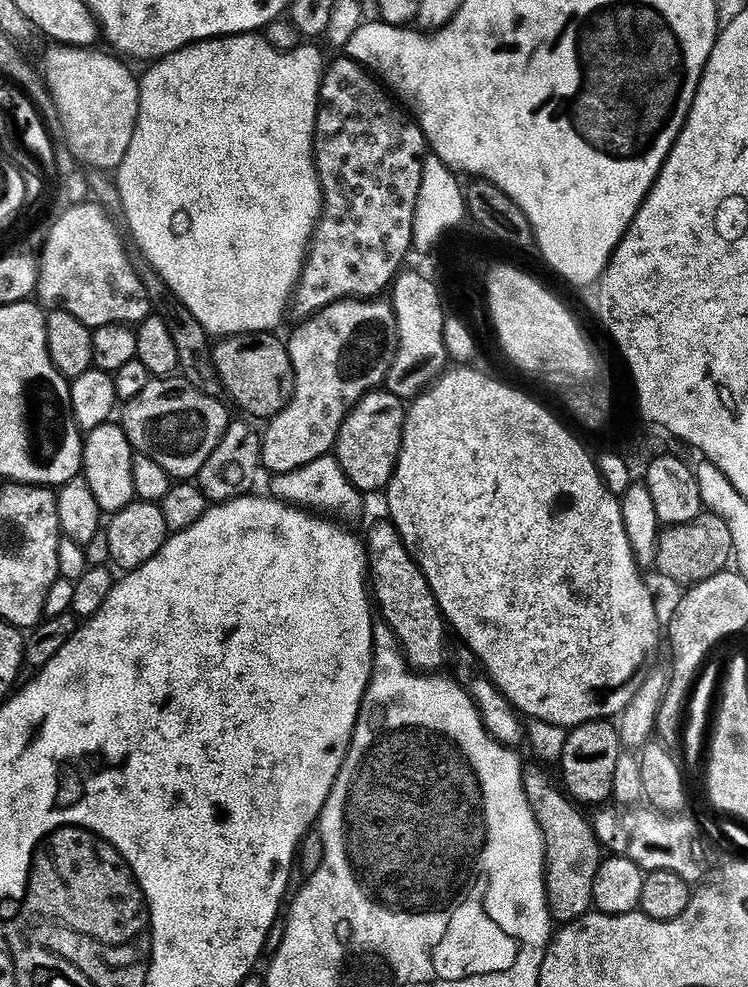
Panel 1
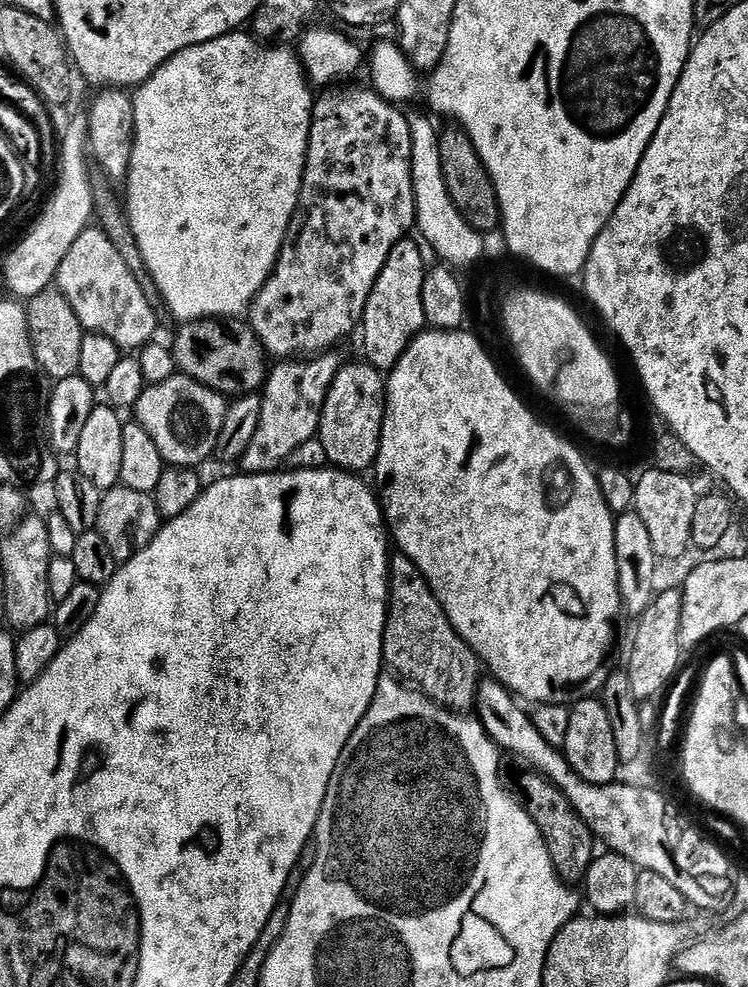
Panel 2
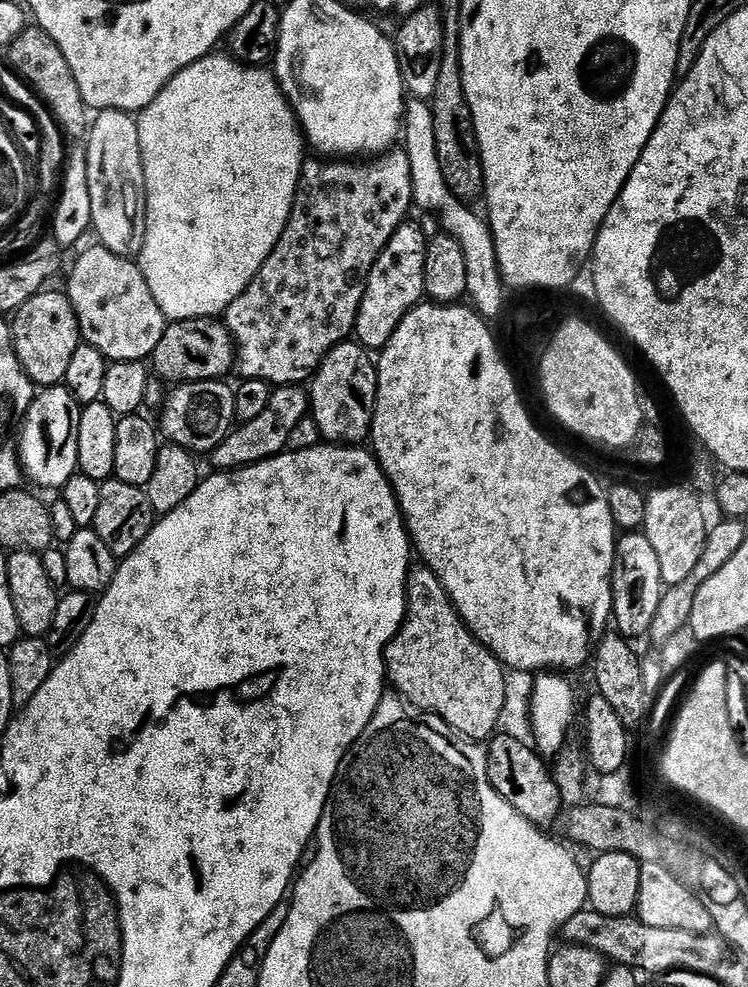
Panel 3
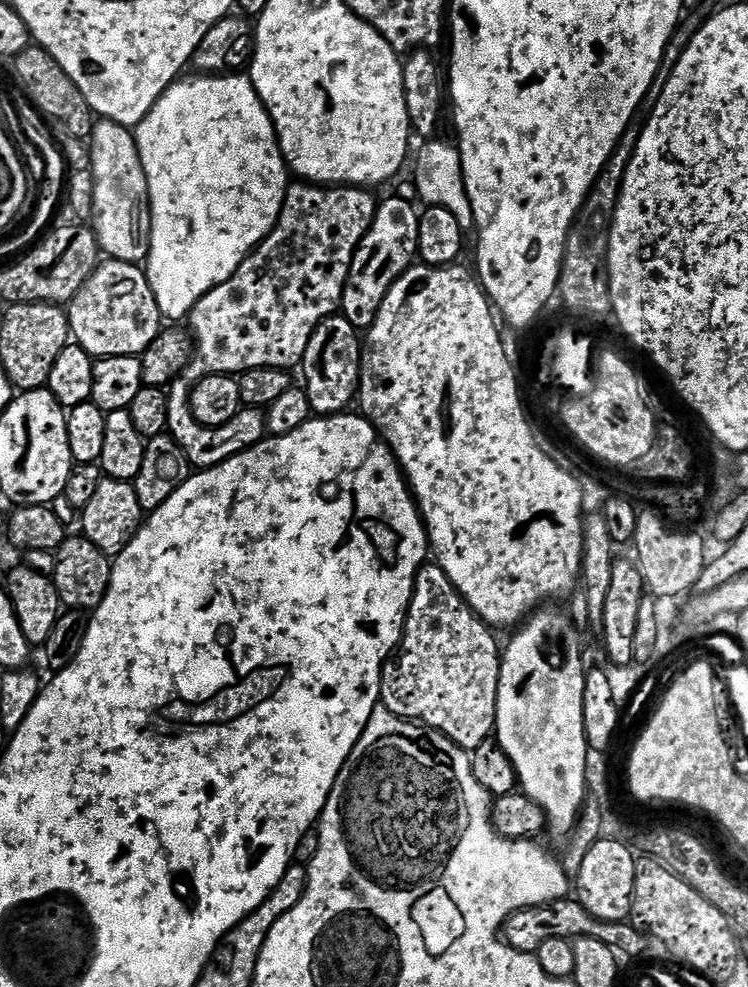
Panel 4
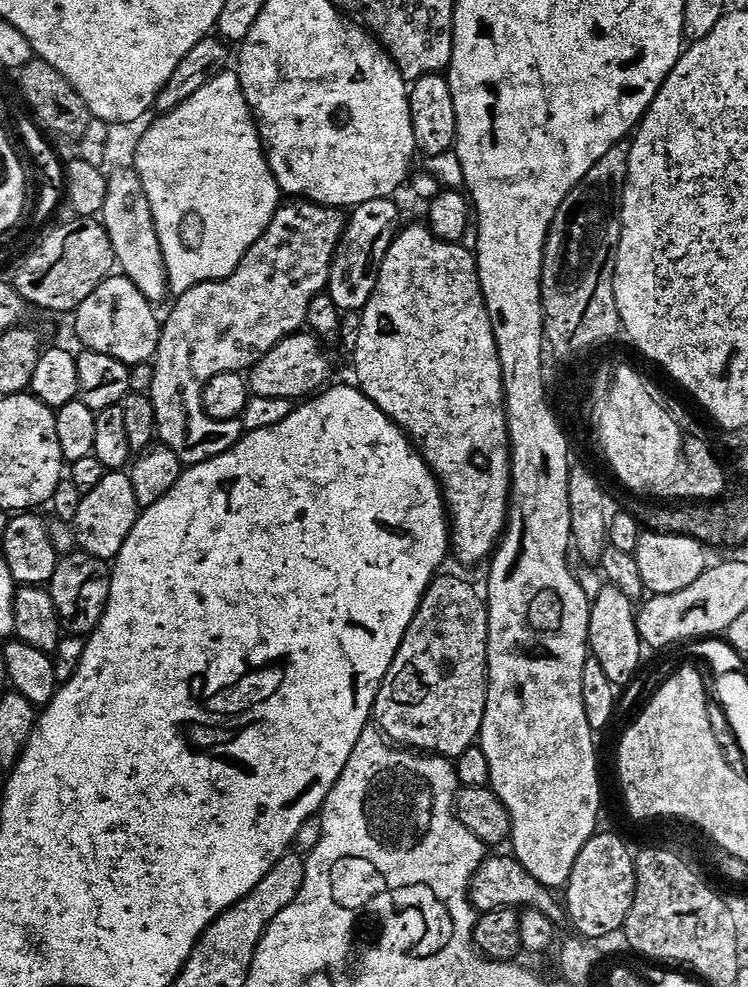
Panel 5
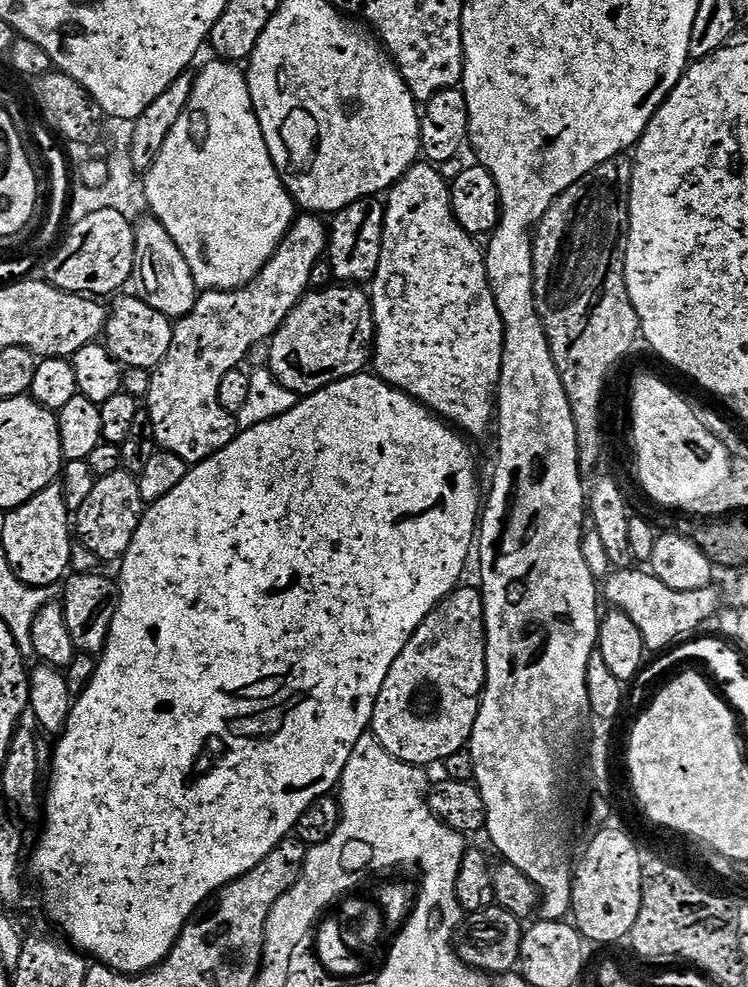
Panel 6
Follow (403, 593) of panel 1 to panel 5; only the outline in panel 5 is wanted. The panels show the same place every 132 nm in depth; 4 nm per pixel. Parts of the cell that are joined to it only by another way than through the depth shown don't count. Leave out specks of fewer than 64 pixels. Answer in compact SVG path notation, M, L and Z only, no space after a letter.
M437 575L432 581L428 592L424 595L424 600L420 608L416 611L416 616L412 619L412 624L408 628L408 633L404 635L404 641L400 644L398 654L394 658L392 665L388 667L388 673L384 675L384 683L380 685L380 693L376 695L376 707L374 709L374 720L379 731L393 745L403 746L408 750L415 750L421 754L431 754L445 758L458 758L466 749L473 747L477 743L480 727L484 721L484 711L488 701L488 645L490 643L490 629L488 626L488 606L483 595L480 596L464 580L459 580L456 576Z

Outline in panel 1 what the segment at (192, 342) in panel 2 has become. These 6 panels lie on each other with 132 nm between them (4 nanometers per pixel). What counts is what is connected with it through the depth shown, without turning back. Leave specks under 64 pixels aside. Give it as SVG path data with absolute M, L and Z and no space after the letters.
M241 334L225 336L212 352L212 368L224 392L249 417L264 416L272 408L272 384L280 384L289 375L288 349L272 336Z

